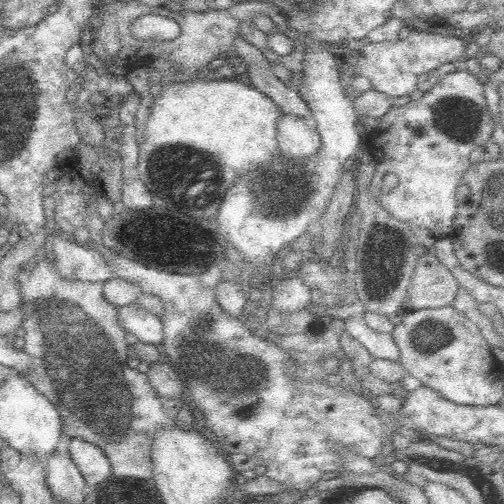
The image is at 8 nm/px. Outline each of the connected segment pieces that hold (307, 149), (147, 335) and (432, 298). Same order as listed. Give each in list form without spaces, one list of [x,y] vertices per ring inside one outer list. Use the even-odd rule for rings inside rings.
[[[282,116],[278,146],[288,160],[312,160],[322,150],[322,138],[314,118],[300,120],[296,116]]]
[[[124,306],[120,308],[120,314],[118,314],[118,320],[120,320],[120,326],[134,334],[138,342],[144,342],[144,344],[158,344],[162,342],[162,336],[164,336],[164,330],[162,330],[162,320],[154,314],[150,314],[146,308],[140,308],[140,306]]]
[[[424,254],[416,262],[402,310],[416,312],[424,308],[452,306],[458,288],[458,280],[454,280],[454,276],[438,262],[438,258]]]

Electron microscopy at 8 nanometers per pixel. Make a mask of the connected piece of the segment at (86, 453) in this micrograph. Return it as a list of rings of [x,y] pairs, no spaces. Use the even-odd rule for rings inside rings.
[[[72,438],[70,456],[72,462],[80,468],[88,490],[94,490],[94,486],[106,482],[112,476],[112,464],[108,456],[102,452],[102,448],[96,444],[90,444],[80,438]]]

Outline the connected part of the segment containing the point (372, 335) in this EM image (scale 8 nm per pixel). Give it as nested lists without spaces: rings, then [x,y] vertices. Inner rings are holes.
[[[346,312],[346,314],[344,314],[344,322],[346,322],[346,330],[350,332],[350,336],[352,336],[354,340],[358,340],[374,358],[394,360],[394,362],[400,360],[400,356],[398,356],[398,346],[396,346],[396,340],[392,340],[392,338],[394,338],[392,334],[372,332],[372,330],[364,324],[362,314],[358,314],[358,312]]]

